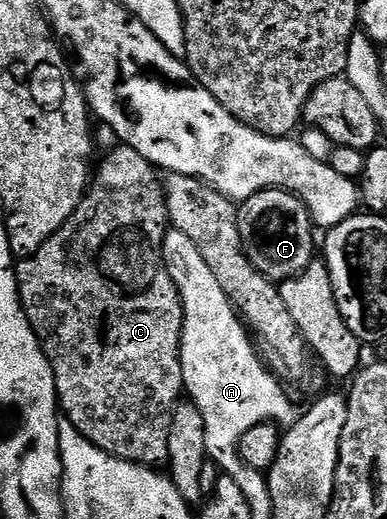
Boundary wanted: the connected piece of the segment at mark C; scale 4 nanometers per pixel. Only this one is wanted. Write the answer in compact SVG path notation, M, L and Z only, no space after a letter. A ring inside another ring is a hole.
M118 146L115 152L110 152L102 160L102 165L97 165L92 176L92 183L87 187L82 201L70 215L70 221L56 234L52 234L34 255L19 259L16 264L16 275L20 285L18 296L22 299L22 308L26 311L28 322L32 330L38 335L44 354L49 358L54 371L54 381L58 391L58 406L61 415L80 430L84 438L88 438L100 450L118 456L133 464L144 464L148 468L157 469L168 461L168 434L172 430L172 418L180 401L184 396L182 387L182 299L178 293L176 282L166 269L162 257L162 243L168 229L171 227L168 206L166 205L166 190L163 177L159 169L148 162L136 150L125 146Z

